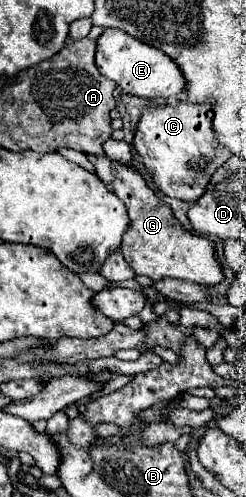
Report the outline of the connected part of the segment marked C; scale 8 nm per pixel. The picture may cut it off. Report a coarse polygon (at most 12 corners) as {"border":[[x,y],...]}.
{"border":[[148,105],[132,139],[154,185],[198,201],[230,151],[212,105]]}

